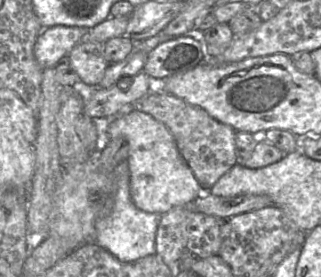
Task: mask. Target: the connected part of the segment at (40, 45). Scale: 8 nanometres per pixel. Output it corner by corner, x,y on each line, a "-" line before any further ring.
63,25
45,28
34,46
34,56
38,64
44,70
55,68
89,34
89,30
85,27

